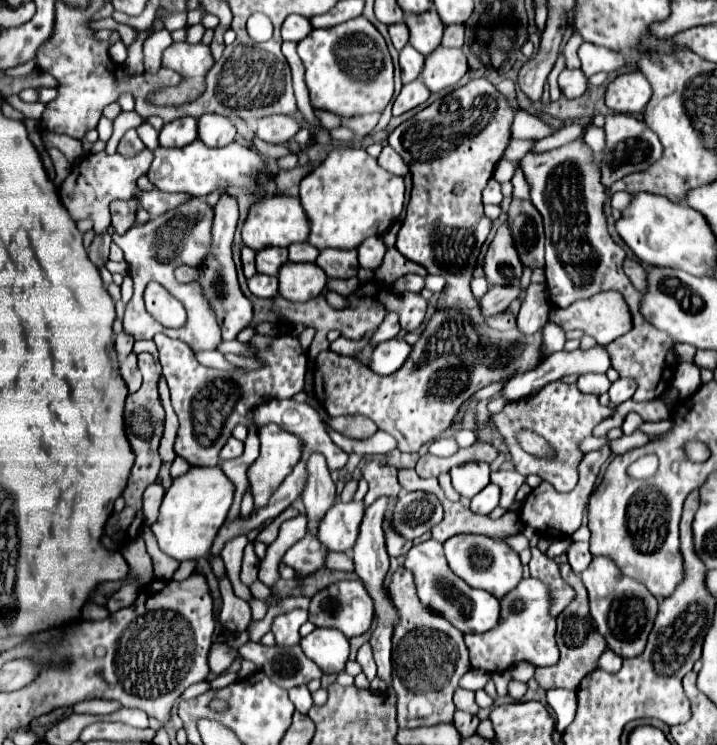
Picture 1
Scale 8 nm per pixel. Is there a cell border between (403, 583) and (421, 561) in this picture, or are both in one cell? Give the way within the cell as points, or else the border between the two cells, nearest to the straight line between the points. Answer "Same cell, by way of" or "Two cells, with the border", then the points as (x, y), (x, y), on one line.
Two cells, with the border (403, 566), (414, 574), (419, 600), (425, 606), (431, 607), (431, 610), (444, 615), (464, 635)

